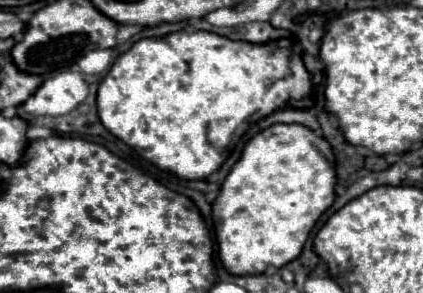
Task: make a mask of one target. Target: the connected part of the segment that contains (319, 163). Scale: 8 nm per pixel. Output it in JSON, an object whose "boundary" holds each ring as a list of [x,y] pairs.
{"boundary":[[[273,124],[257,132],[243,146],[241,158],[225,176],[219,196],[211,204],[217,254],[225,270],[235,276],[253,276],[263,274],[269,264],[281,268],[295,260],[319,216],[333,204],[335,184],[335,156],[325,138],[315,136],[309,128],[299,124]]]}

